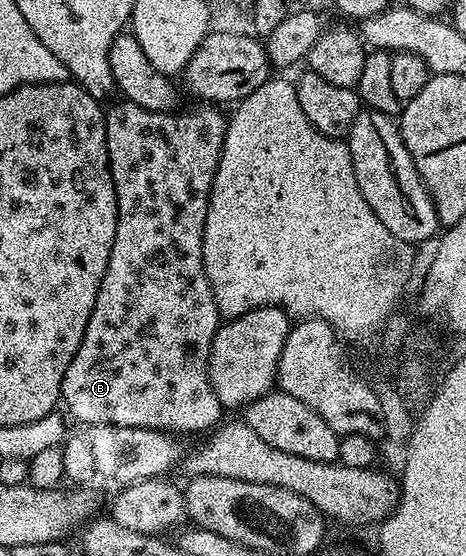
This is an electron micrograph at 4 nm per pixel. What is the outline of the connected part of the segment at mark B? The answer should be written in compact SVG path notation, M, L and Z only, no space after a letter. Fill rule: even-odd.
M119 100L112 110L106 111L105 117L107 120L107 160L111 164L111 179L115 185L115 195L117 196L117 208L119 209L119 223L117 224L117 232L115 233L115 239L113 240L113 248L111 249L111 255L109 256L109 264L107 265L107 271L105 276L101 280L101 288L97 292L97 300L95 301L95 307L91 313L91 319L89 324L85 328L85 336L81 340L81 344L77 348L77 352L73 356L73 360L69 364L69 368L65 372L63 377L63 393L61 395L62 401L67 402L66 413L76 418L79 422L87 422L86 424L102 424L105 426L128 426L129 428L145 428L146 430L165 430L168 434L174 434L176 436L188 436L187 434L197 434L201 430L207 430L211 432L216 429L224 421L225 407L221 404L221 400L217 400L217 396L213 392L211 387L211 377L207 375L207 361L211 355L211 345L215 339L215 334L219 331L221 325L221 315L217 304L215 303L215 293L211 287L211 281L207 279L207 273L205 272L205 264L203 263L203 233L205 232L205 220L207 219L207 209L211 203L211 189L213 188L213 180L215 179L215 173L219 167L219 157L223 151L223 141L227 135L227 126L229 123L228 115L222 114L222 109L216 108L211 104L199 104L196 110L184 109L182 112L155 112L149 108L143 108L132 102L126 100Z

